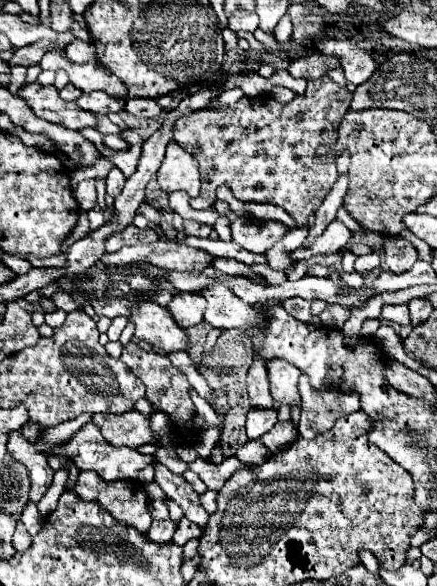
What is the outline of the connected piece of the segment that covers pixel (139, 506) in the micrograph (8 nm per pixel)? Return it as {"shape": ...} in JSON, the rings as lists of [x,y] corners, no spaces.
{"shape":[[[80,472],[74,492],[88,502],[96,500],[116,520],[122,520],[128,526],[136,526],[140,532],[146,532],[152,524],[148,496],[136,482],[102,482],[102,478],[98,478],[94,472]]]}

